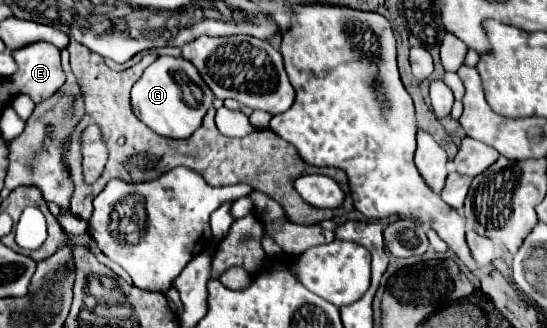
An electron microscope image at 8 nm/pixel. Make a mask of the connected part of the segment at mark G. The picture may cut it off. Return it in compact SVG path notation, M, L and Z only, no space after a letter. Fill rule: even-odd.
M159 57L155 59L141 75L141 79L133 85L131 91L131 107L133 113L151 127L155 133L171 139L189 137L199 125L203 115L213 103L211 89L203 83L197 69L183 61L181 57Z

